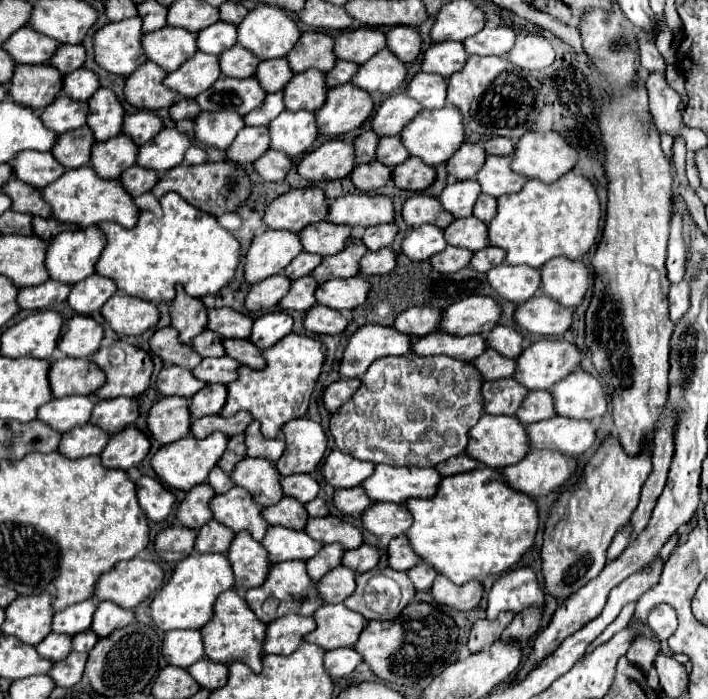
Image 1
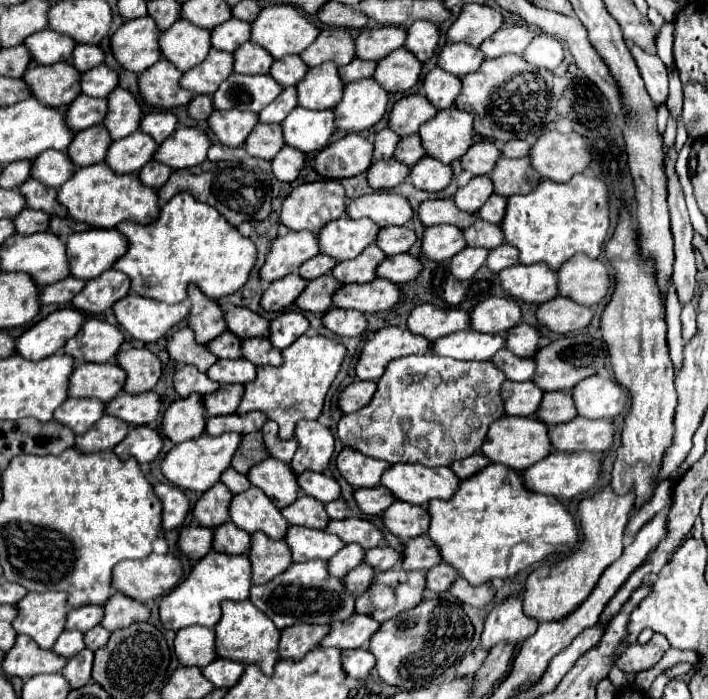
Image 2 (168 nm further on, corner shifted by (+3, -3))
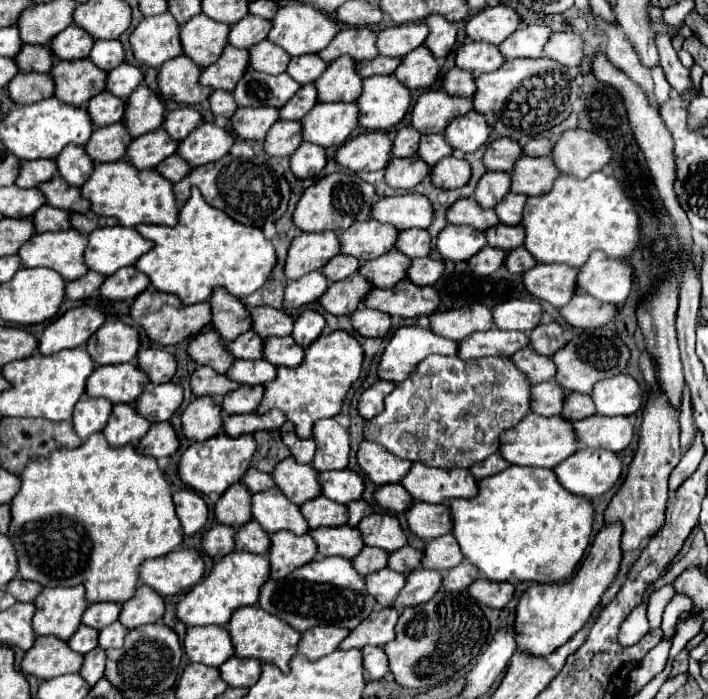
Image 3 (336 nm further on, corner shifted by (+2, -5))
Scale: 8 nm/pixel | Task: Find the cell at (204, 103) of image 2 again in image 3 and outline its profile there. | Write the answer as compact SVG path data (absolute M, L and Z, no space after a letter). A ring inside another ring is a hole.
M215 90L209 98L211 102L211 112L215 116L225 116L225 118L231 118L237 110L237 104L233 100L233 94L231 92L225 92L225 90Z

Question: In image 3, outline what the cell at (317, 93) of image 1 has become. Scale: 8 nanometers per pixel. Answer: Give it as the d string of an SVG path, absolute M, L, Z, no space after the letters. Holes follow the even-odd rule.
M341 56L315 80L319 102L355 102L363 92L363 78L357 72L357 62L351 56Z

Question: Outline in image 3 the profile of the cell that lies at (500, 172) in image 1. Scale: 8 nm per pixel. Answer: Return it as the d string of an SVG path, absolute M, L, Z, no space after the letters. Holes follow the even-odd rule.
M523 156L521 160L517 160L517 166L511 172L513 178L511 192L527 194L527 196L543 196L551 190L559 174L561 172L557 170L557 166L549 156L541 156L541 158Z

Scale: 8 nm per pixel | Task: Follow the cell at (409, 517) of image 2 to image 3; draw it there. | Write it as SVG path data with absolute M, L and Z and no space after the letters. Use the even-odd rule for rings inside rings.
M415 502L409 508L407 524L409 524L413 534L417 534L419 538L425 536L423 540L443 536L443 534L451 532L451 528L453 528L449 506L445 506L445 504L425 504L425 502Z

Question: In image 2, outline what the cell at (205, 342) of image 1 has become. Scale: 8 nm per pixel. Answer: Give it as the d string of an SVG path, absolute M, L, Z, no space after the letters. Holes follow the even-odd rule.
M224 332L210 340L206 348L212 352L218 359L236 359L241 358L242 340L238 336L232 336L232 332Z

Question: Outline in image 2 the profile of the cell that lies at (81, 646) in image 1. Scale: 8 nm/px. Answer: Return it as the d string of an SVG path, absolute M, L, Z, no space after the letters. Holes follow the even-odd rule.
M94 626L92 630L88 630L88 632L84 634L84 644L86 644L88 650L94 652L94 650L102 648L102 646L108 642L108 636L110 636L108 630L104 630L102 626Z

